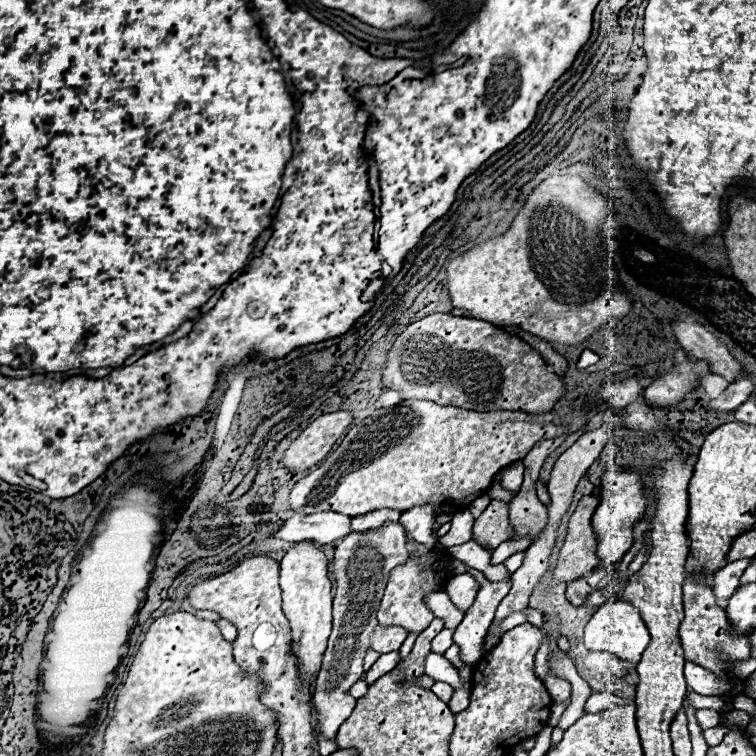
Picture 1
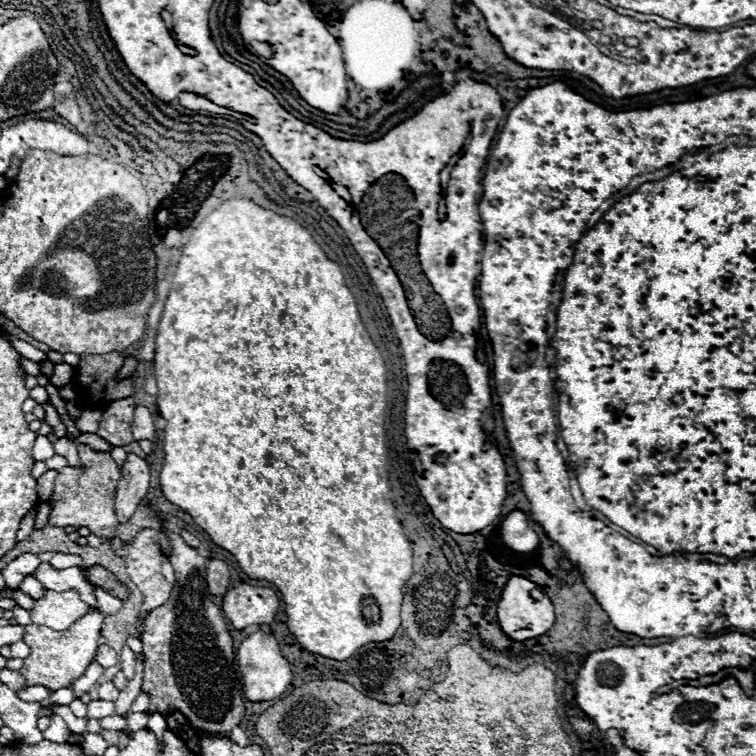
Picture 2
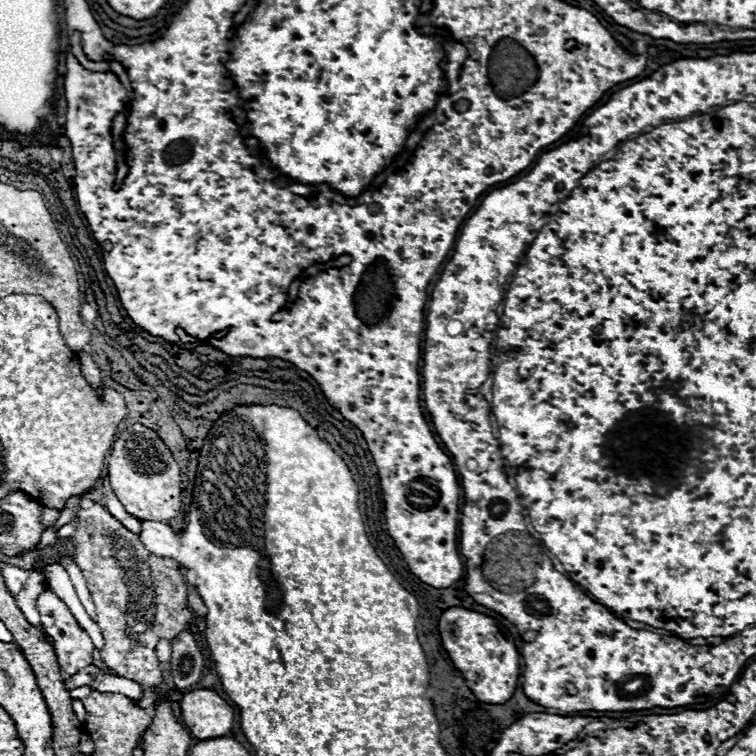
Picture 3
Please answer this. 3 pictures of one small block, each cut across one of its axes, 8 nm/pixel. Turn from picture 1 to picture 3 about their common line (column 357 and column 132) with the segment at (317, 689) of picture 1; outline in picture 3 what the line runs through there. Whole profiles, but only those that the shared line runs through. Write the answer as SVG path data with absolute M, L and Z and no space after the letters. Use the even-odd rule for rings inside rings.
M92 504L88 510L78 510L76 514L80 516L80 526L72 534L78 544L76 564L96 604L98 626L104 636L100 658L116 676L136 680L136 684L144 686L142 698L134 700L134 704L148 710L162 682L156 644L160 638L176 638L194 616L186 602L182 572L168 558L152 554L140 542L140 536L124 528L104 506Z

